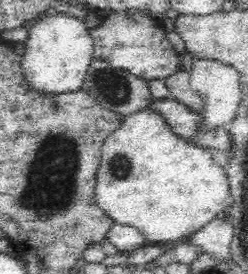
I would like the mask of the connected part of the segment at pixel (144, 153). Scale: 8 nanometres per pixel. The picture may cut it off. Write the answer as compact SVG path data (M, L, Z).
M146 108L127 115L103 140L95 187L96 203L115 223L136 227L144 234L146 242L170 245L191 237L192 233L217 219L220 211L227 211L231 199L224 167L214 161L210 151L202 151L184 141L158 110Z

